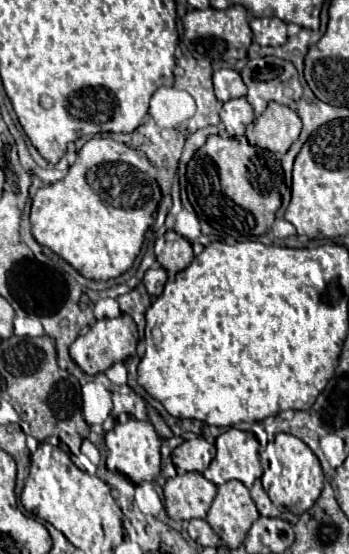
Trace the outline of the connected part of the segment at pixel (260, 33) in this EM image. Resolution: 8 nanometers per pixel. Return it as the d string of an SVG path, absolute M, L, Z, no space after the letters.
M254 18L250 22L254 42L260 46L280 46L286 42L286 24L278 18Z

